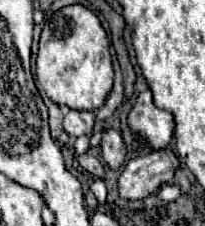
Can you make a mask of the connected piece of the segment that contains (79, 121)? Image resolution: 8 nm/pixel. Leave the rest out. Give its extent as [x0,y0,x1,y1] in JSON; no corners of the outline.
[63,110,95,138]

